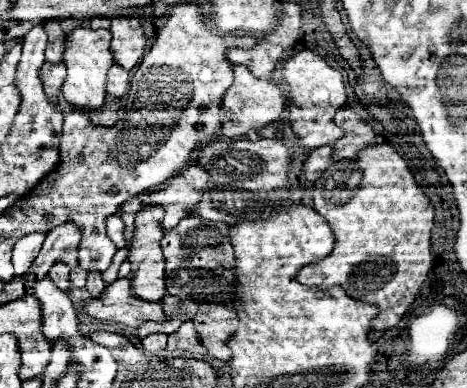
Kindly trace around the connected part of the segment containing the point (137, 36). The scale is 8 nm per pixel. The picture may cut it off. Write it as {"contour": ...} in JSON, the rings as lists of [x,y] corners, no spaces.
{"contour":[[[114,17],[110,33],[112,33],[110,49],[116,57],[116,63],[122,65],[126,71],[130,71],[136,63],[142,61],[146,49],[146,37],[138,19]]]}

